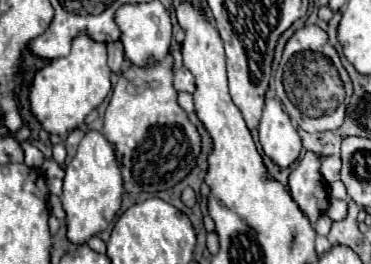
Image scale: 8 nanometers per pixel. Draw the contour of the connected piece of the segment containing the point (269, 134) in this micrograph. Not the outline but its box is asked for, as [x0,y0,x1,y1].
[258,94,302,166]

